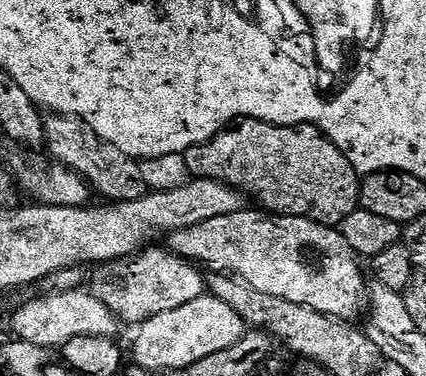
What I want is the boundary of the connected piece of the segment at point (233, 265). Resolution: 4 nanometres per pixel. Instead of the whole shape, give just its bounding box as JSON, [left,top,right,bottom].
[168,208,367,320]

